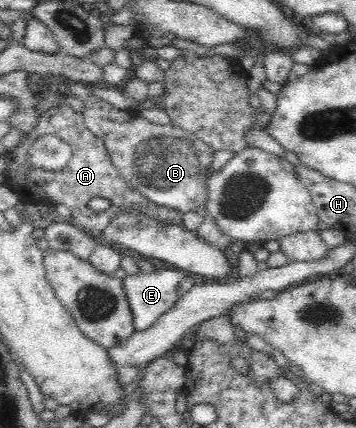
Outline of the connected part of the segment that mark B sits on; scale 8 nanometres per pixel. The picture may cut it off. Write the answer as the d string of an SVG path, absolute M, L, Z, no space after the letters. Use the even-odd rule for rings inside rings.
M82 83L70 84L67 93L82 100L85 125L104 141L109 159L124 180L157 206L174 208L182 214L197 210L207 196L207 171L215 152L211 146L172 124L154 124L132 111L117 109L88 92Z

